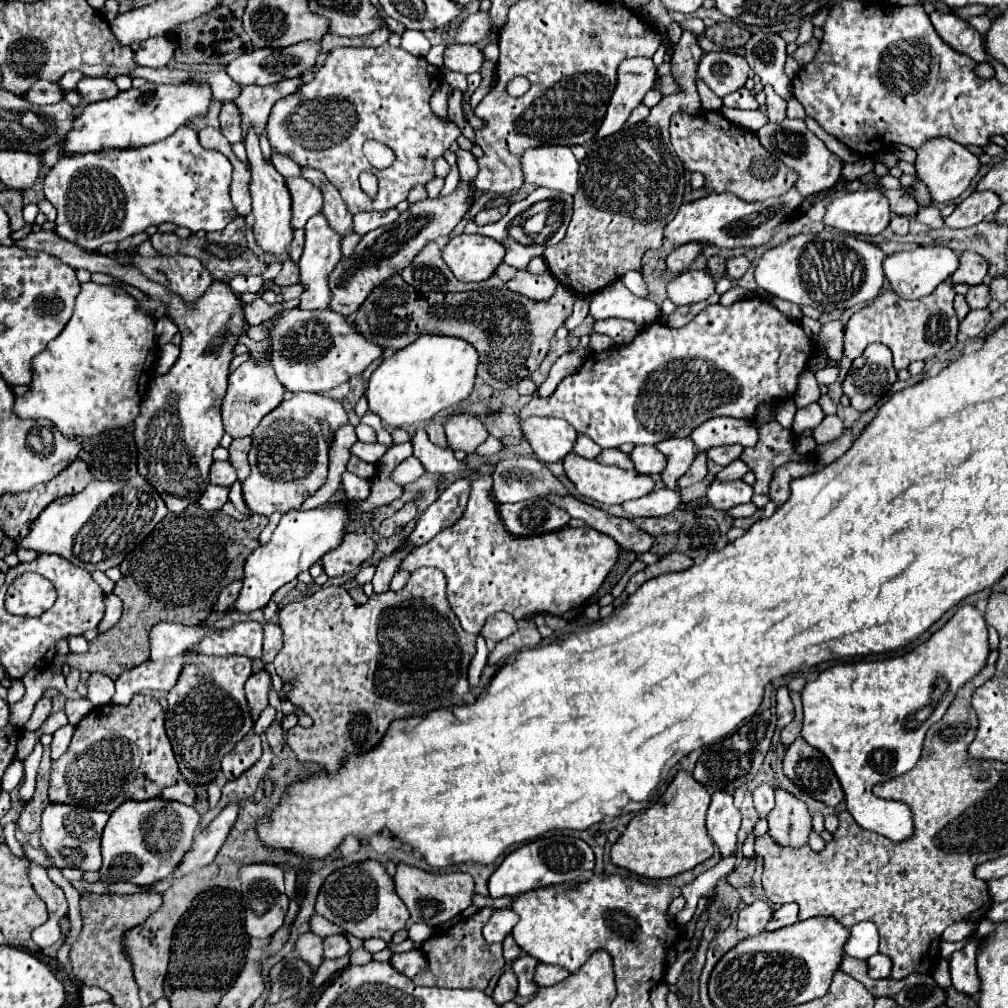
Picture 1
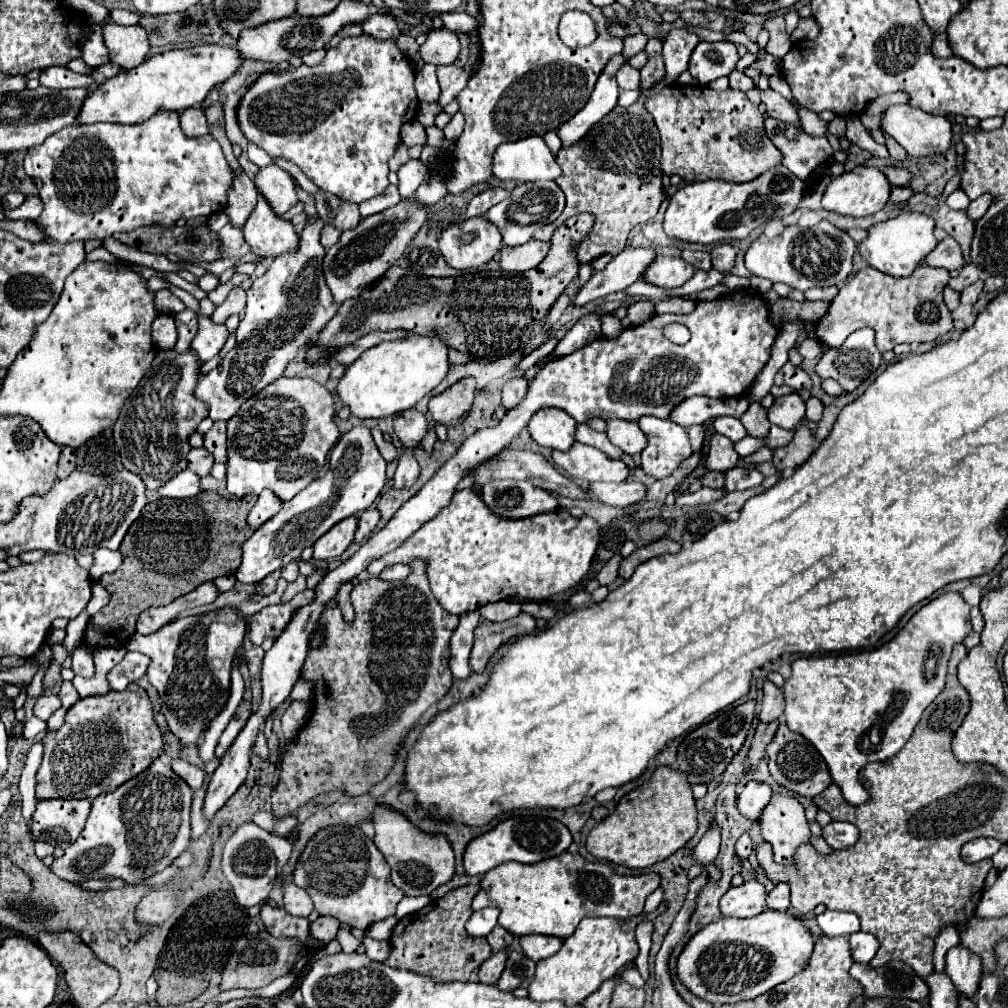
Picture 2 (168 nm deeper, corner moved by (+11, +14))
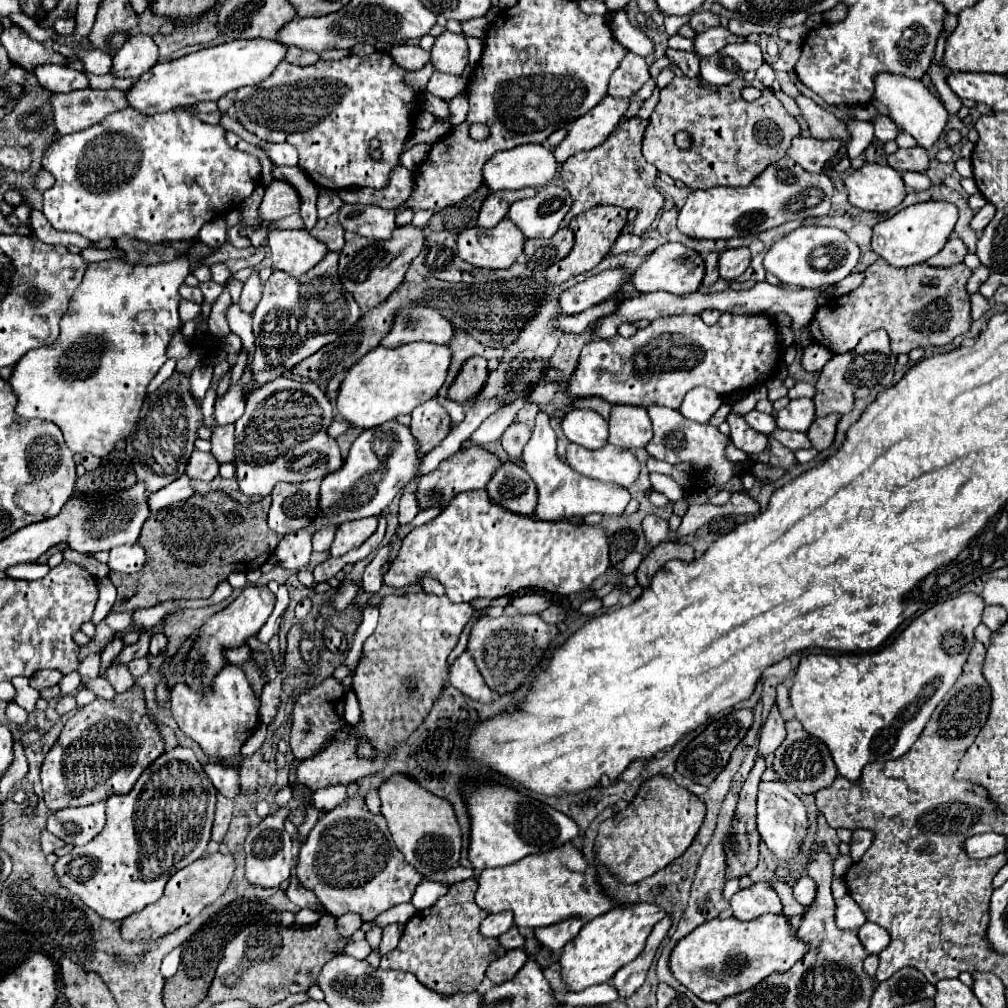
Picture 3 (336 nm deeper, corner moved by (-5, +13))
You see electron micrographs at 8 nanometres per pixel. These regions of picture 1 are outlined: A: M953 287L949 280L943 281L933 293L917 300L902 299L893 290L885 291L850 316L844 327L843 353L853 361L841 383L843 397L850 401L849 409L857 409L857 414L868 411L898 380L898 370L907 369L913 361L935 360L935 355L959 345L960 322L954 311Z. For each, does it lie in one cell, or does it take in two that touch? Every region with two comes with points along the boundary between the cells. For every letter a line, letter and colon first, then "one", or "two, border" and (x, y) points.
A: two, border (851, 359), (858, 356), (872, 342), (882, 342), (889, 349), (892, 365), (897, 370)

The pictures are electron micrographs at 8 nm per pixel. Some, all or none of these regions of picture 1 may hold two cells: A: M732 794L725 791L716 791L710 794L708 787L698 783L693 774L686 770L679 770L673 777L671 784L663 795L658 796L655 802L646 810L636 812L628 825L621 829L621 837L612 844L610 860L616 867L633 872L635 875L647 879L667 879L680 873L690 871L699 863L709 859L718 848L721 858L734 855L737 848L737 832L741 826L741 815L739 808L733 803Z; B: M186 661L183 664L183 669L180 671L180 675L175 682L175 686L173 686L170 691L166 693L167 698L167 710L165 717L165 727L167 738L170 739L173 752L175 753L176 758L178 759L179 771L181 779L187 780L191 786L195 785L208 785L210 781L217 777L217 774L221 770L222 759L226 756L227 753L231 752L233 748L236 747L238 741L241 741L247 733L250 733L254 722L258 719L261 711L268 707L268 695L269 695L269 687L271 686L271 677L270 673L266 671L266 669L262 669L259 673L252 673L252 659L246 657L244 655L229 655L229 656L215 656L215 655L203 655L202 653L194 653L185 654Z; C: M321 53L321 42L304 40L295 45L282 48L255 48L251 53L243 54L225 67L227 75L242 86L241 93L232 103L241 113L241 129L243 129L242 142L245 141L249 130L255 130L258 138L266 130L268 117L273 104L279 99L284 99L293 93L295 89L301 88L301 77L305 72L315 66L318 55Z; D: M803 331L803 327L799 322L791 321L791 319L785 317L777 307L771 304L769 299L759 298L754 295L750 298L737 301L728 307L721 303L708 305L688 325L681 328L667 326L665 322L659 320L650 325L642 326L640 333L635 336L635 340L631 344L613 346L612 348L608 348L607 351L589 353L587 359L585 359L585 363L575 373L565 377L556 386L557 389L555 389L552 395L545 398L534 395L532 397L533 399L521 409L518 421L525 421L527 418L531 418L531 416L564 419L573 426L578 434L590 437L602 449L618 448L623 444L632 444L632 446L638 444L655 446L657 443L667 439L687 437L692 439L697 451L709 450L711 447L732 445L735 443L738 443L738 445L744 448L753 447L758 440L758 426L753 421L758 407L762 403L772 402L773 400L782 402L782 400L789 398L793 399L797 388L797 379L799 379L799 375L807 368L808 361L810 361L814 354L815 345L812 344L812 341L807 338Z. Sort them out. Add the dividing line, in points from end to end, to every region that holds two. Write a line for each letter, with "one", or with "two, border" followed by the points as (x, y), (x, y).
A: two, border (712, 794), (705, 811), (705, 827), (708, 836), (716, 847)
B: two, border (252, 674), (246, 679), (243, 689), (251, 717), (254, 721)
C: two, border (290, 78), (282, 78), (272, 84), (246, 84), (242, 86)
D: two, border (752, 421), (731, 416), (715, 416), (702, 422), (690, 433), (690, 436)

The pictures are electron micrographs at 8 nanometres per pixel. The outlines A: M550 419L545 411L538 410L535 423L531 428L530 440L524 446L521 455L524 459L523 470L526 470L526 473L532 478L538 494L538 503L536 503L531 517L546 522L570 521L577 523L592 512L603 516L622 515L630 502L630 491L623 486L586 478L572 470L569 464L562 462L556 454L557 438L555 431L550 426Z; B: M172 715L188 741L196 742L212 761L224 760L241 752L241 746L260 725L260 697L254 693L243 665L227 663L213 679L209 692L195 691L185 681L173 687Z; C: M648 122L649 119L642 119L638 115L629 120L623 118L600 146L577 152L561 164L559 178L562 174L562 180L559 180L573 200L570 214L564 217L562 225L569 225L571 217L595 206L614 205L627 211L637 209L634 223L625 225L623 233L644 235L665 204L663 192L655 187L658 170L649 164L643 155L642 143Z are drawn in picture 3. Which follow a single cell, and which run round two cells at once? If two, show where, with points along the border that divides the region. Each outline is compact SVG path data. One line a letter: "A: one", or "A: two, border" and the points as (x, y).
A: one
B: one
C: one

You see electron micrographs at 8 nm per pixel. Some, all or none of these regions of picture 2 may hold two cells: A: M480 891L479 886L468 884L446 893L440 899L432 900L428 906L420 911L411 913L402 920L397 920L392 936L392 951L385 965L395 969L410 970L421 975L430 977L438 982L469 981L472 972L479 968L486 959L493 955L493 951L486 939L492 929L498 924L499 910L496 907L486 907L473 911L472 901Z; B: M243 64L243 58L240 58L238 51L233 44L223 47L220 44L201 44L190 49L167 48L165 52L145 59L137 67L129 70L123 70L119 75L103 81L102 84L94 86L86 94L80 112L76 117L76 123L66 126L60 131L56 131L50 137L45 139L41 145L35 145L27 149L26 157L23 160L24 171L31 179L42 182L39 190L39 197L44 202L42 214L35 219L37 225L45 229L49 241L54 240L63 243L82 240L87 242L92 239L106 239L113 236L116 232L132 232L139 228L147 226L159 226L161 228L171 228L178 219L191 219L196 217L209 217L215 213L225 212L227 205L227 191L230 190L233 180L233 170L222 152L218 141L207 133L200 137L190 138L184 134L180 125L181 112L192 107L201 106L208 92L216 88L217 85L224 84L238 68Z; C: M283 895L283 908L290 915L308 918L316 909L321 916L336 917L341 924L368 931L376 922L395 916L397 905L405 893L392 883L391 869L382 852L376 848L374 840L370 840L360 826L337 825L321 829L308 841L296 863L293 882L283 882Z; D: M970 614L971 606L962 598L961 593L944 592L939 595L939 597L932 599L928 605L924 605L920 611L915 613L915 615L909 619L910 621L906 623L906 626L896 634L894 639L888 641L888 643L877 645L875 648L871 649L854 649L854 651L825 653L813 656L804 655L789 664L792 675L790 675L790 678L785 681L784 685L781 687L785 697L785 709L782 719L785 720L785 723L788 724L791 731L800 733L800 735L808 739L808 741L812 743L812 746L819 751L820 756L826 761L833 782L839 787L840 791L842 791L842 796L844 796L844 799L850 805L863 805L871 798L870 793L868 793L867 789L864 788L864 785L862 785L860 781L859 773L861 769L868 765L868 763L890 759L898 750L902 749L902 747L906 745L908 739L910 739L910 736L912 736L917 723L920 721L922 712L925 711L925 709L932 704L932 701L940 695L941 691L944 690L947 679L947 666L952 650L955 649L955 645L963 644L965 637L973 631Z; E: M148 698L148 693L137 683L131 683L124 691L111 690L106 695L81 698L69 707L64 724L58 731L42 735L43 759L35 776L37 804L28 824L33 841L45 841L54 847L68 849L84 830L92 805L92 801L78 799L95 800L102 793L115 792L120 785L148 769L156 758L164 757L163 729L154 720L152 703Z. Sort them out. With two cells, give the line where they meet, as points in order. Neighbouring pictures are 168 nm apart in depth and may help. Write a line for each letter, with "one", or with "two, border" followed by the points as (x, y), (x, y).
A: two, border (473, 911), (467, 919), (464, 928), (473, 935), (485, 936)
B: two, border (179, 113), (171, 110), (158, 111), (142, 122), (134, 124), (105, 121), (76, 123)
C: two, border (292, 882), (306, 893), (315, 908)
D: one
E: two, border (77, 799), (56, 797), (37, 800)

